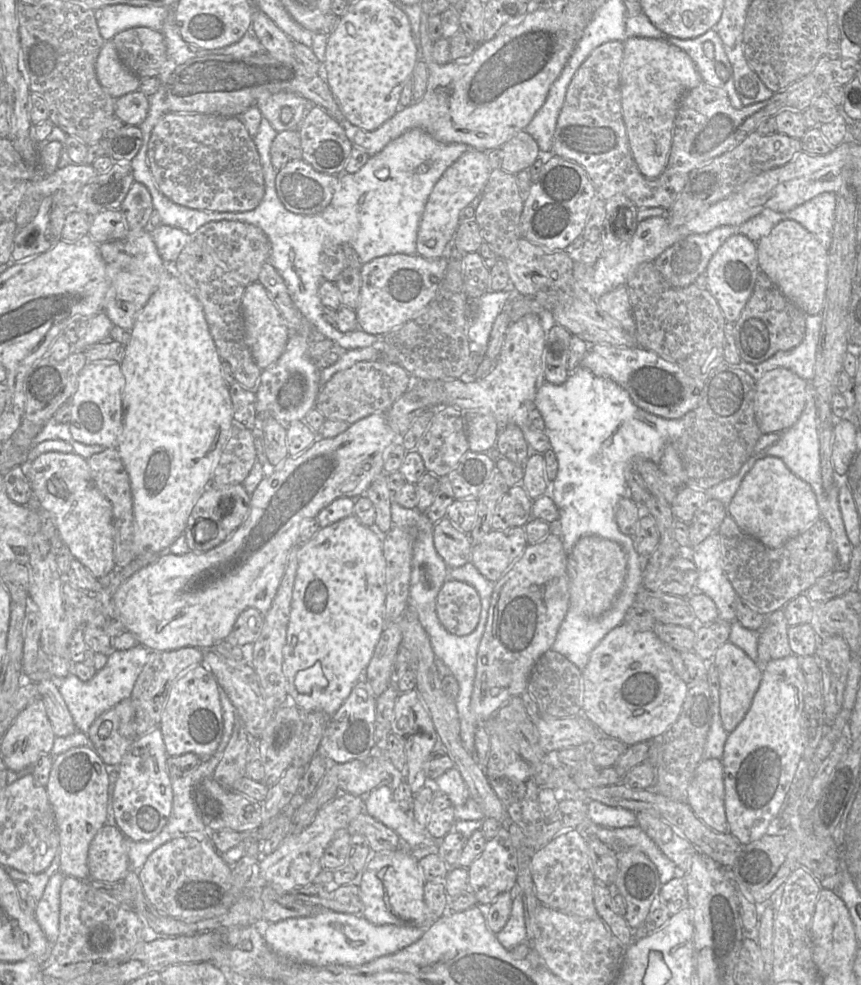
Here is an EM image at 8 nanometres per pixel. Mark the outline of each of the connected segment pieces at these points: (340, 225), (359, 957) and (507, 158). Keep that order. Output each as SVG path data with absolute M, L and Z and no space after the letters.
M262 116L256 136L253 138L257 148L265 182L265 194L260 204L251 211L246 212L214 212L209 210L192 209L174 203L168 199L158 187L148 186L154 210L159 214L161 223L179 228L190 235L209 222L239 221L260 228L268 237L271 244L271 253L268 262L273 265L283 278L291 299L297 309L314 328L321 322L327 323L323 318L323 308L319 297L319 286L324 280L321 269L321 254L326 247L349 244L358 254L362 264L390 254L417 254L417 234L420 221L428 198L438 180L444 172L464 153L474 149L462 143L442 143L435 140L429 133L421 129L412 129L391 141L379 153L369 157L367 163L356 173L343 173L340 175L337 190L331 203L325 210L315 215L301 215L288 211L280 201L275 186L277 171L271 163L270 148L277 132L269 121Z
M321 909L314 916L270 923L264 939L273 952L294 962L318 967L332 964L355 967L403 950L417 942L429 928L430 924L421 927L374 925L360 914Z
M525 130L516 133L502 147L501 169L517 174L529 167L539 157L539 147Z

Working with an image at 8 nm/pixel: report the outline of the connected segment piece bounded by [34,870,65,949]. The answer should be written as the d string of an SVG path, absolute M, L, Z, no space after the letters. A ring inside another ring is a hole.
M60 870L51 875L34 913L51 949L59 934L60 889L64 877Z

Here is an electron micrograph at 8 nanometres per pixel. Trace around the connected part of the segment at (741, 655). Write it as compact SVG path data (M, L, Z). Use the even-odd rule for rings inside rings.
M730 642L720 646L711 661L718 672L722 725L730 733L743 720L751 705L753 696L761 681L762 666L752 661L743 650Z

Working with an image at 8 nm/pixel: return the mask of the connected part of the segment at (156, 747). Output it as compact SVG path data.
M156 727L136 738L118 765L112 809L116 826L129 840L151 840L161 832L170 817L173 793L167 758L161 729Z

